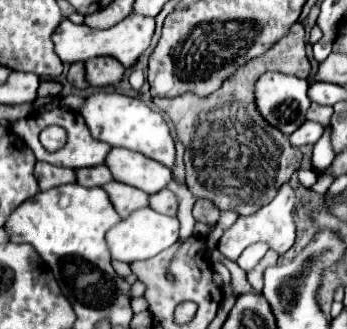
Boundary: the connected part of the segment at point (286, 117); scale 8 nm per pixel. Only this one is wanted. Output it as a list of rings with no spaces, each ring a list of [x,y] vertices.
[[[265,72],[259,76],[253,92],[257,98],[257,110],[271,126],[289,136],[305,122],[311,104],[307,88],[307,80],[281,72]]]

